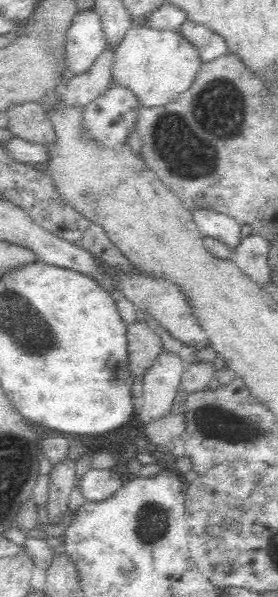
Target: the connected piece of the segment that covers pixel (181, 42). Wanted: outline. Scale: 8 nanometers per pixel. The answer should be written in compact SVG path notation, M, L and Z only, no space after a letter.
M134 25L114 51L111 77L126 85L140 97L145 107L164 106L188 90L203 64L200 49L179 29L156 29Z

